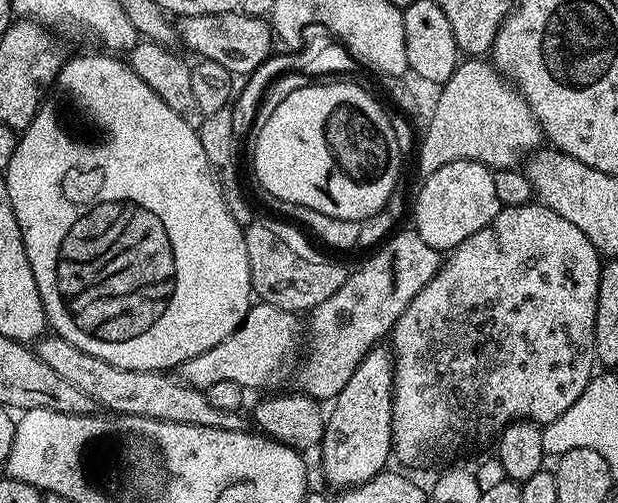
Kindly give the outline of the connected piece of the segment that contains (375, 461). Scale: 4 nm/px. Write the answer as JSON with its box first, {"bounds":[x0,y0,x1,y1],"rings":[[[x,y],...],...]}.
{"bounds":[323,343,395,487],"rings":[[[380,343],[374,349],[370,349],[361,359],[357,371],[349,378],[349,383],[345,383],[338,395],[333,398],[333,404],[326,414],[327,426],[323,432],[323,477],[331,485],[338,487],[350,487],[353,485],[363,485],[369,479],[373,479],[378,473],[384,472],[388,468],[387,460],[392,460],[393,446],[391,443],[391,412],[393,403],[391,402],[391,389],[395,385],[395,362],[393,354],[386,344]]]}

